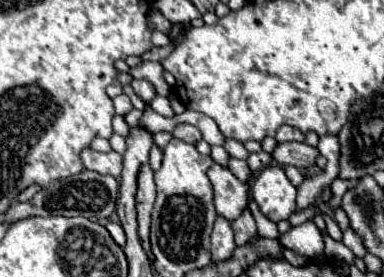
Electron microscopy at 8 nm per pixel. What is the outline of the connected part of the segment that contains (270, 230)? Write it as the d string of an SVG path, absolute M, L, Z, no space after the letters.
M253 198L249 200L249 210L257 222L257 228L259 228L259 236L263 238L279 238L279 232L277 232L277 224L273 224L271 220L265 220L265 216L261 216L261 212L257 212L257 204L253 204Z

